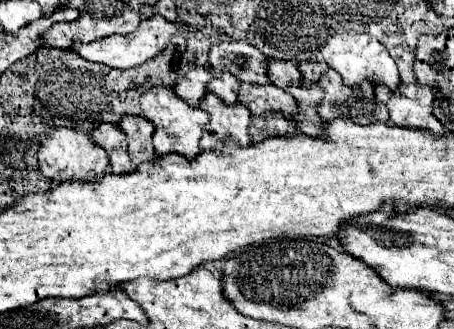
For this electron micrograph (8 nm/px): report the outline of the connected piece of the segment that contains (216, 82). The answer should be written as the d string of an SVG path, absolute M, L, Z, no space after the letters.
M222 73L220 77L210 79L208 83L208 91L216 93L220 99L224 99L226 103L236 103L236 93L238 93L238 79L230 73Z

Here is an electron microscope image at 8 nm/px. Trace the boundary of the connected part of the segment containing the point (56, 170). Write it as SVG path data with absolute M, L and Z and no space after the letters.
M56 129L50 135L42 135L38 149L40 171L44 171L46 179L68 181L68 179L96 179L104 177L108 171L108 155L102 147L98 147L88 135L72 131L72 129Z

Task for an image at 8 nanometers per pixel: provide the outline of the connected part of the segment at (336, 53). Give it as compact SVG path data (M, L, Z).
M342 31L332 33L324 41L320 53L322 53L324 61L328 63L328 67L342 75L342 81L348 87L356 87L360 81L368 79L372 85L374 83L384 83L394 91L398 87L398 83L400 83L394 59L388 55L384 45L378 43L378 39L374 39L368 33L342 33Z

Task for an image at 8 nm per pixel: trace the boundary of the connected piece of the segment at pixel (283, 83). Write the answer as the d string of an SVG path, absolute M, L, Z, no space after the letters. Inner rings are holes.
M268 57L268 71L270 71L270 83L274 83L280 89L288 89L290 85L302 83L300 71L292 61L280 61Z

